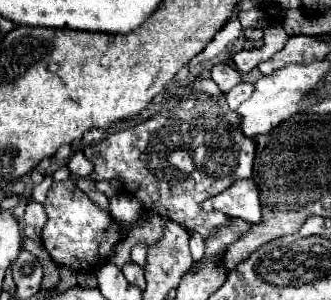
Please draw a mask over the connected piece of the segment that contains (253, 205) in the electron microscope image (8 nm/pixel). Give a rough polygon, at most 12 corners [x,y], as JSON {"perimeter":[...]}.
{"perimeter":[[251,179],[233,183],[211,199],[213,209],[249,223],[261,221]]}

